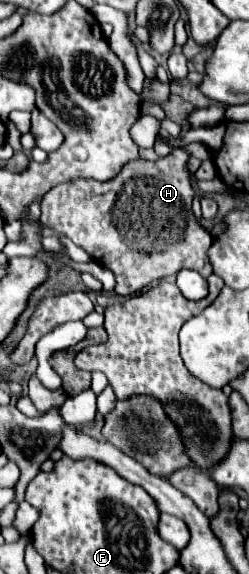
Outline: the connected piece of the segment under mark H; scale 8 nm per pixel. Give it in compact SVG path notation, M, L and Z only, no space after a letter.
M175 148L169 156L159 158L159 162L137 160L135 164L127 164L121 170L121 174L109 182L79 178L65 184L57 184L41 202L41 222L47 228L53 228L57 234L67 236L83 250L87 250L95 262L113 270L117 278L115 292L119 296L131 296L145 288L149 282L173 276L183 268L195 270L203 278L209 278L213 270L207 260L207 248L213 242L213 238L199 224L191 210L195 190L191 186L191 174L187 170L189 158L191 156L187 150Z

